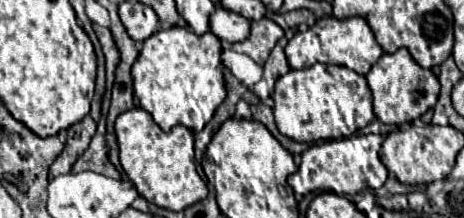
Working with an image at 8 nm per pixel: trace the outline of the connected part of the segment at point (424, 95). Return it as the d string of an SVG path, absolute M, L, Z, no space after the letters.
M403 47L395 53L383 53L381 59L365 75L365 79L373 93L375 117L387 125L403 125L421 117L427 109L435 105L439 95L437 77L429 69L419 67Z

